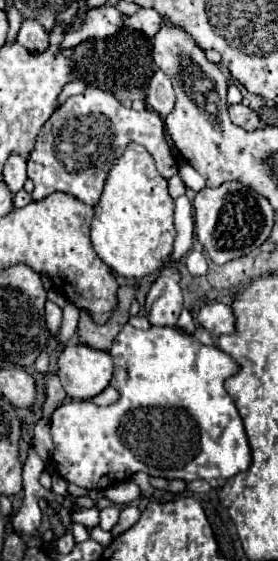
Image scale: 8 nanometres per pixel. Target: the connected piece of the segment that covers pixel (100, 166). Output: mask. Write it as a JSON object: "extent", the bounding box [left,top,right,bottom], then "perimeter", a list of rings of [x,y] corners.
{"extent":[27,86,177,206],"perimeter":[[[89,86],[83,94],[67,98],[67,102],[57,108],[57,112],[43,126],[35,150],[29,154],[27,176],[35,182],[35,190],[31,194],[33,200],[43,200],[53,192],[67,192],[81,202],[95,206],[103,194],[111,162],[119,158],[131,142],[139,142],[147,148],[163,178],[169,180],[177,174],[175,158],[165,140],[163,120],[157,112],[137,112],[133,108],[125,108],[113,94],[93,86]]]}

